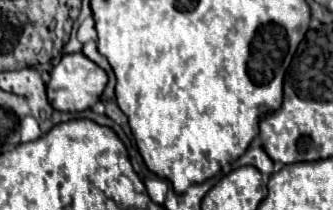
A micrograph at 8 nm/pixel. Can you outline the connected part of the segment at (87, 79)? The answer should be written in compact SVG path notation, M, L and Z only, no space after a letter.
M69 53L69 55L63 55L59 65L53 67L51 81L47 83L47 95L51 105L57 111L79 113L79 111L91 109L99 101L105 85L107 85L107 73L99 65L95 65L83 53Z

